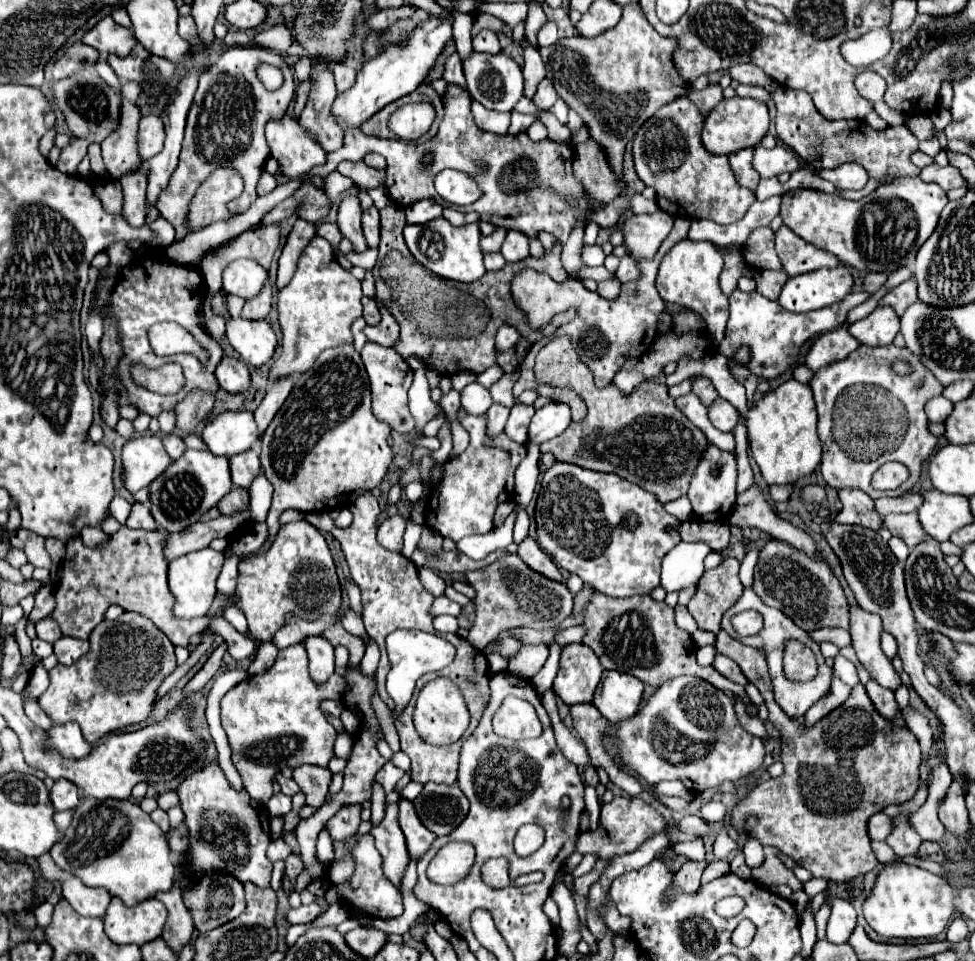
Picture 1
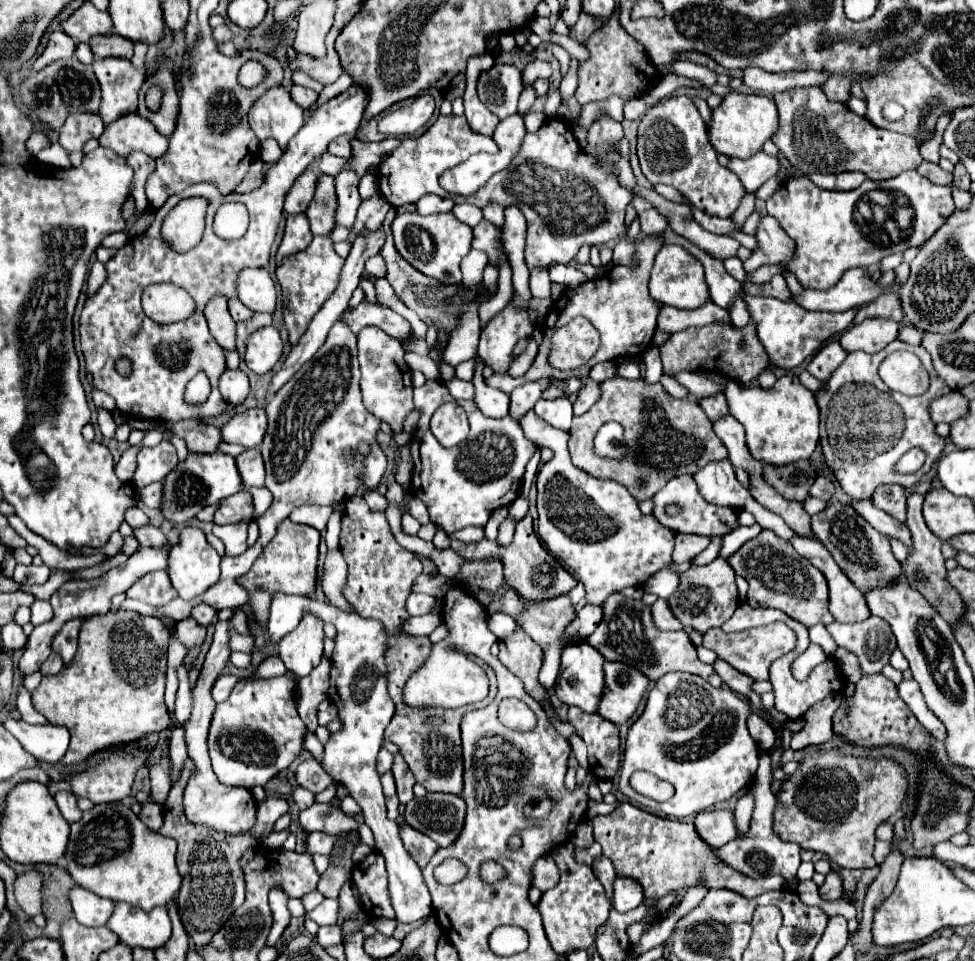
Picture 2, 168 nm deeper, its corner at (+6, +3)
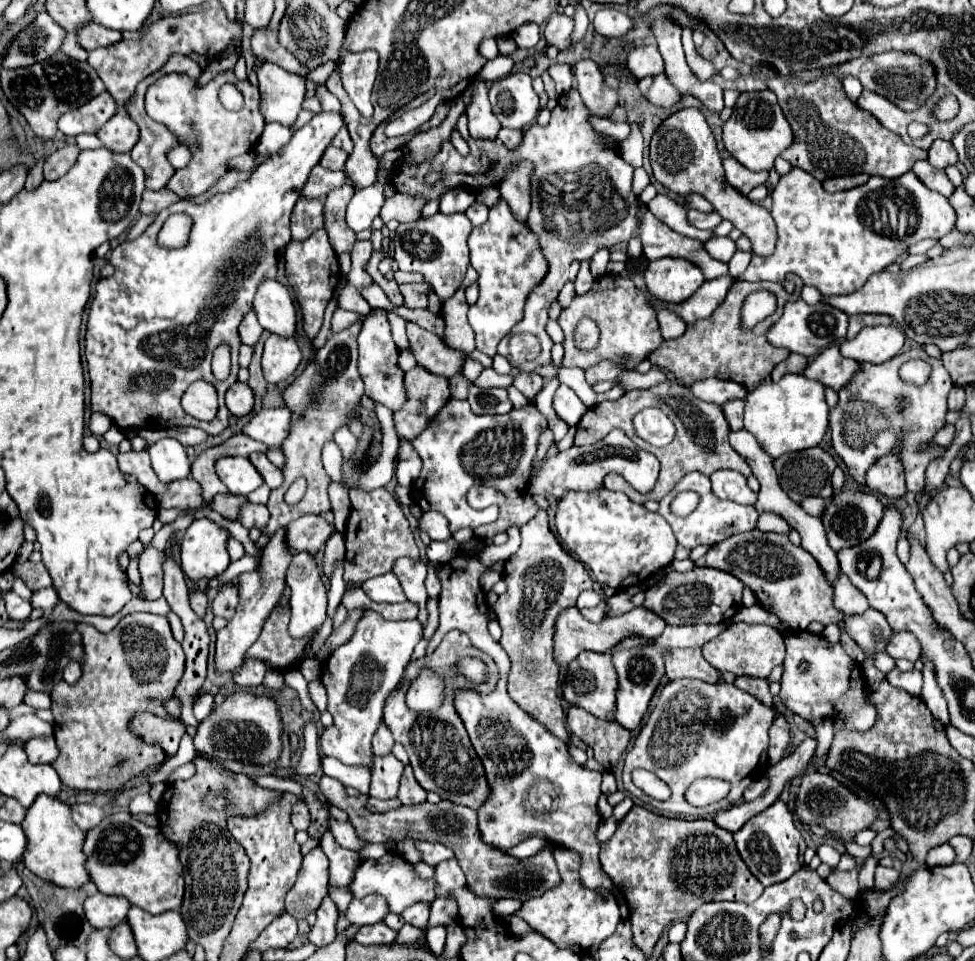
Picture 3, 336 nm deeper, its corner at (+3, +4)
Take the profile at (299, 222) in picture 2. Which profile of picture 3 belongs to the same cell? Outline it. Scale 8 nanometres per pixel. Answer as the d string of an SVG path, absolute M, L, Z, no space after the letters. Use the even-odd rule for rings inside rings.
M299 198L291 214L291 238L303 242L321 226L323 226L323 200Z

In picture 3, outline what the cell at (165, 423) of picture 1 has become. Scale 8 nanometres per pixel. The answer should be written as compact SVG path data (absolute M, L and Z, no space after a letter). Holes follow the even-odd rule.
M147 450L141 452L127 452L127 454L117 454L117 462L119 462L119 470L123 474L135 476L139 480L139 484L143 484L149 492L159 494L165 490L165 484L159 482L159 478L155 476L151 464L149 464L149 454Z

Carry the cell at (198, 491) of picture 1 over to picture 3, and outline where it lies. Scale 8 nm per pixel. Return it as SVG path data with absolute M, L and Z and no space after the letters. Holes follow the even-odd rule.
M219 458L215 470L221 482L227 484L229 492L253 492L263 484L261 474L249 462L249 458Z

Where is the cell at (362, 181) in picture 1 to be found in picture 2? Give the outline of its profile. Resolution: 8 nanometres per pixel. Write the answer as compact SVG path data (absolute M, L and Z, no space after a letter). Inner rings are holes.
M324 153L324 155L320 157L318 171L320 171L320 173L326 173L326 175L336 175L336 173L342 171L344 163L346 163L346 159L336 157L336 155L332 155L332 153Z

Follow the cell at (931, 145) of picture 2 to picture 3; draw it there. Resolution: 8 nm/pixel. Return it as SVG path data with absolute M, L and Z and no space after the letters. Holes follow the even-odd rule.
M935 140L933 146L929 148L929 162L935 168L947 168L949 164L957 162L957 152L951 142L947 140Z

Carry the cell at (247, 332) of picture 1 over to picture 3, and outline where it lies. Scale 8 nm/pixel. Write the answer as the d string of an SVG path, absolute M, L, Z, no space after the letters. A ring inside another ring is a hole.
M271 334L265 340L265 350L263 350L263 376L271 384L279 384L287 380L297 364L301 362L301 352L297 348L295 338L277 338L277 334Z

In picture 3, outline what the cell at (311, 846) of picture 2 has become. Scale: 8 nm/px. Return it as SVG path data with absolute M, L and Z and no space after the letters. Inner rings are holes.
M317 844L303 856L303 866L295 886L285 896L285 910L299 918L315 912L321 900L327 896L327 880L329 880L329 858Z

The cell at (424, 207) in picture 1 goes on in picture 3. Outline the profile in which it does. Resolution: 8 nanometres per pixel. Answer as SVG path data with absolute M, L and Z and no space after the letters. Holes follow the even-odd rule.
M463 188L449 190L449 192L445 192L445 194L441 196L439 212L441 212L441 214L465 212L473 202L475 202L475 194L471 194L469 190L463 190Z

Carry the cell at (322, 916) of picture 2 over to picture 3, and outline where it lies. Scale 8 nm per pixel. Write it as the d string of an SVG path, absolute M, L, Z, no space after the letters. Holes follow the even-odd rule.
M365 896L363 900L351 900L345 918L351 924L375 924L389 914L387 902L381 896Z

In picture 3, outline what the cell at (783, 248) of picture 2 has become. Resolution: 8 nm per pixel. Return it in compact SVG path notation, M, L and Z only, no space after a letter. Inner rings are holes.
M683 108L671 114L669 118L665 118L661 126L653 132L649 144L649 158L651 158L653 176L659 184L663 184L665 188L669 188L679 196L689 192L705 196L725 220L731 220L733 226L739 228L743 236L751 240L753 254L769 256L771 252L775 252L777 230L771 212L761 204L751 202L747 196L739 194L733 186L727 186L721 158L715 148L715 138L699 108Z

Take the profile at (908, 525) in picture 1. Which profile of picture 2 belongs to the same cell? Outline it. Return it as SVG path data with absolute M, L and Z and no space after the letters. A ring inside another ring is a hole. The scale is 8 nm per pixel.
M880 485L872 493L872 503L896 517L898 521L906 521L906 493L900 485Z

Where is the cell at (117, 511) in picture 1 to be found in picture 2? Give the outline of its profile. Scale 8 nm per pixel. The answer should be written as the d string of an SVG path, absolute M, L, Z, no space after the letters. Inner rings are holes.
M134 507L134 509L130 509L130 511L126 513L126 523L136 529L136 527L150 525L150 519L148 519L148 515L146 515L140 507Z

